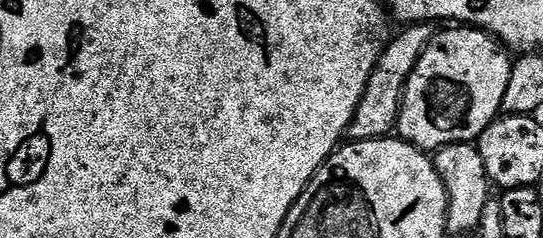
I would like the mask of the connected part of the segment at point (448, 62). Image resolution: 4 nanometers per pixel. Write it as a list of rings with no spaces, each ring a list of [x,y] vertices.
[[[473,27],[443,29],[446,29],[443,33],[442,30],[435,32],[418,60],[416,71],[412,71],[406,92],[402,94],[402,110],[398,113],[397,136],[423,151],[477,142],[485,129],[502,113],[504,91],[508,88],[512,68],[511,54],[486,30]]]

